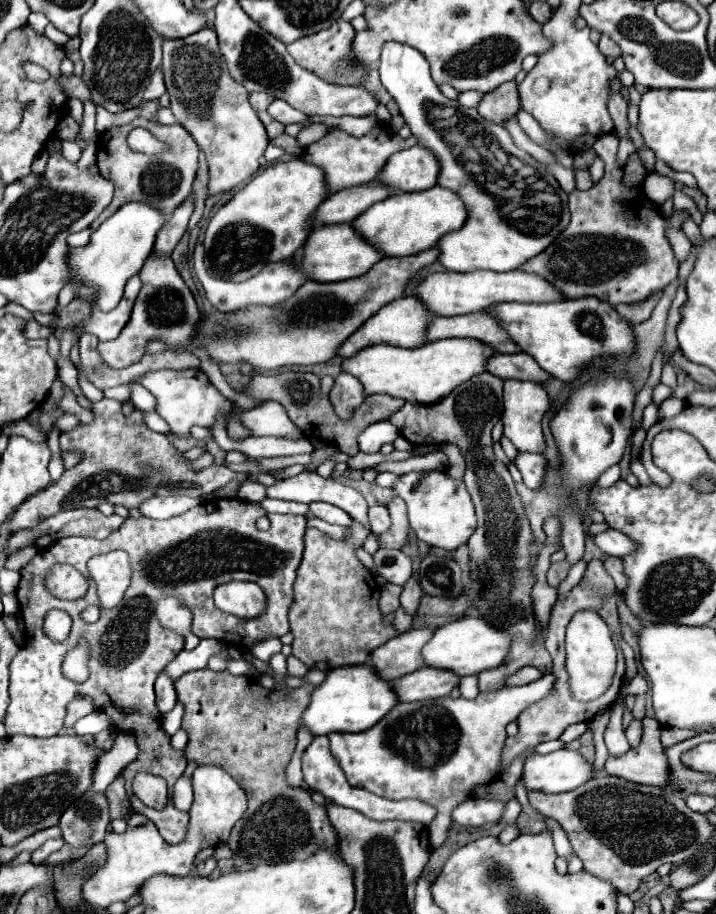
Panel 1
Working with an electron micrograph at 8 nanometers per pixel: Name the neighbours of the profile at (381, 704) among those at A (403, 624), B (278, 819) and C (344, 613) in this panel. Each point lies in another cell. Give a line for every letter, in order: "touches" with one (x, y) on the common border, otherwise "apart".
A: apart
B: touches (308, 704)
C: touches (347, 665)

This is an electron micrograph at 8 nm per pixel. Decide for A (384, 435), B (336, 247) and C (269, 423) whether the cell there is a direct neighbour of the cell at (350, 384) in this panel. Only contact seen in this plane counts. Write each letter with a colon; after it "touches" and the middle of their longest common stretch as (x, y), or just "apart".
A: apart
B: apart
C: apart

